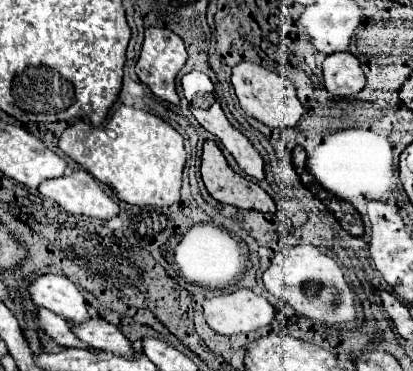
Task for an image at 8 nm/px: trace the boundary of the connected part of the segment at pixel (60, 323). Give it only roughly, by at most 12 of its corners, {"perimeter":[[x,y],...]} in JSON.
{"perimeter":[[37,307],[37,323],[63,347],[89,349],[67,321]]}

